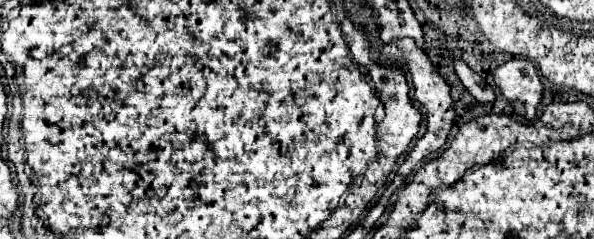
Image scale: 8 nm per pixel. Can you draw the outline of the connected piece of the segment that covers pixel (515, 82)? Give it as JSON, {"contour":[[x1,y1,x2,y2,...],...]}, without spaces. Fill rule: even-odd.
{"contour":[[525,59,507,61,493,73,493,79,519,117,535,119,537,105,543,99,543,83,533,63]]}

